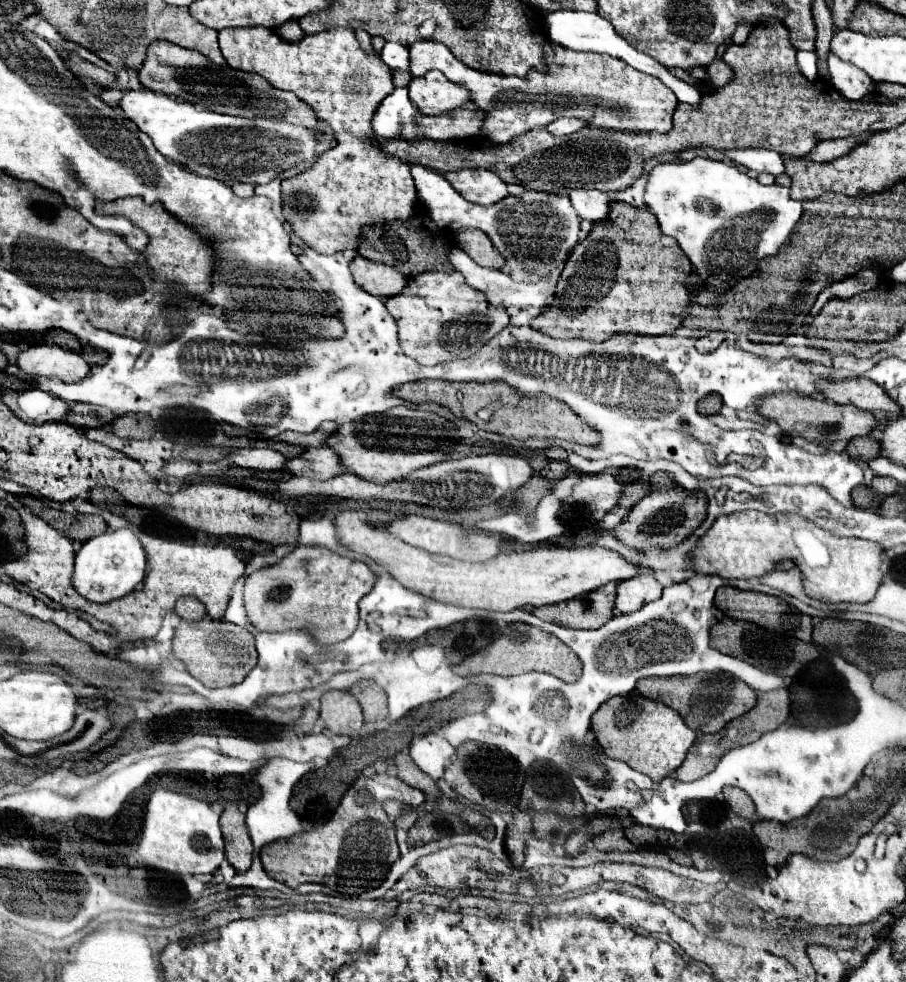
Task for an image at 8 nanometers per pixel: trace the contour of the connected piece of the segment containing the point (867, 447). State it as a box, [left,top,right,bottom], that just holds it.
[846,436,880,462]

